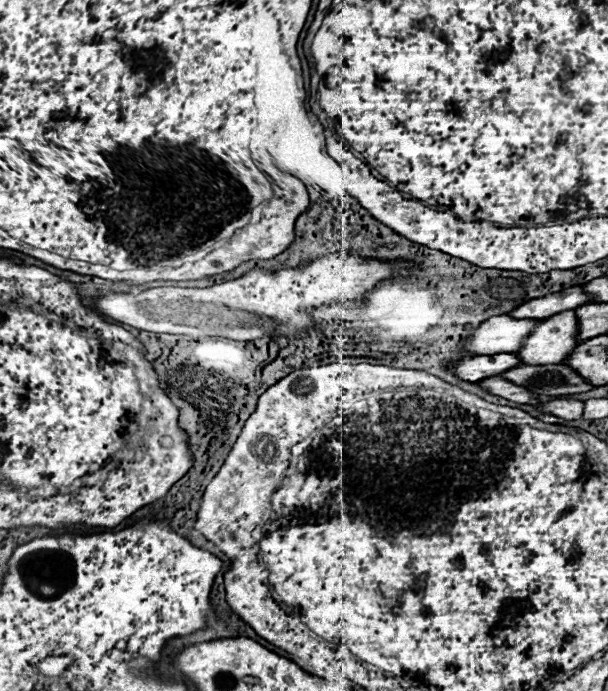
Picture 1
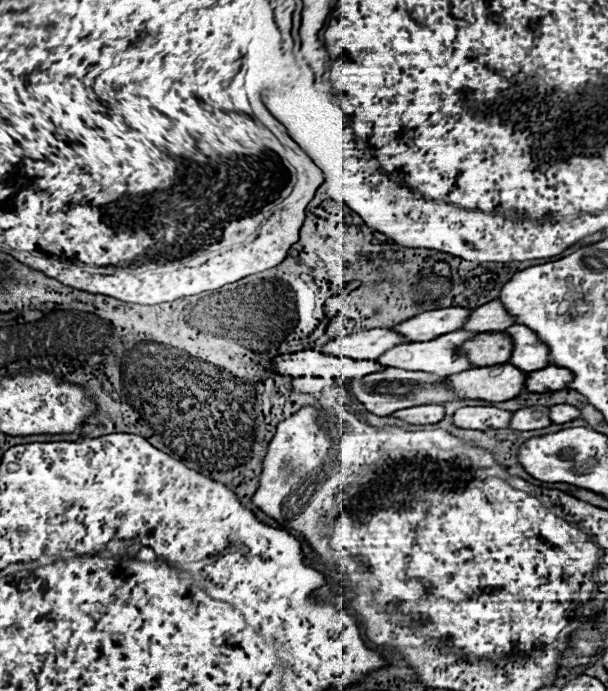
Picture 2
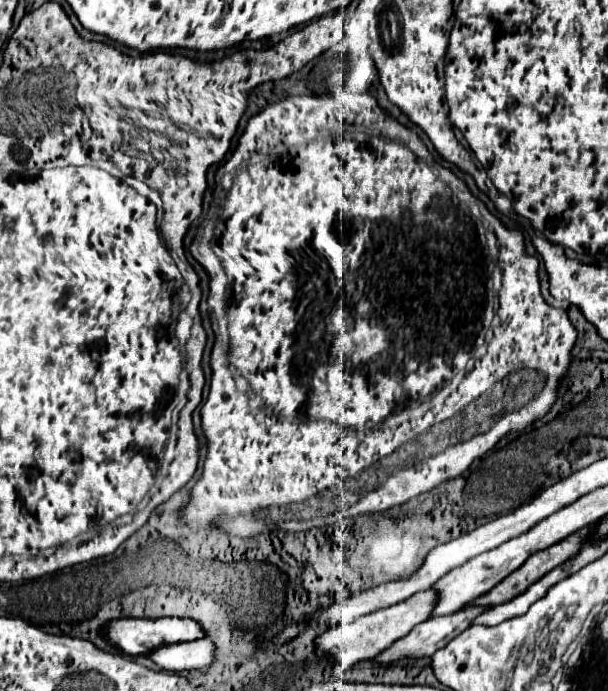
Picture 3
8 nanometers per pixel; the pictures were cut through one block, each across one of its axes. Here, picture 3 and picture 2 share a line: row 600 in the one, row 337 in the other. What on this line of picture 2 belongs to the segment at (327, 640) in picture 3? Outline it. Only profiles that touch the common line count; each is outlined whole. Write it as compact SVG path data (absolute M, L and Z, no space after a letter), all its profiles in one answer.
M464 308L430 310L428 314L418 314L416 318L410 318L392 326L392 330L396 330L396 334L400 334L402 338L408 338L408 342L426 342L446 332L460 330L460 326L470 314L472 312Z

